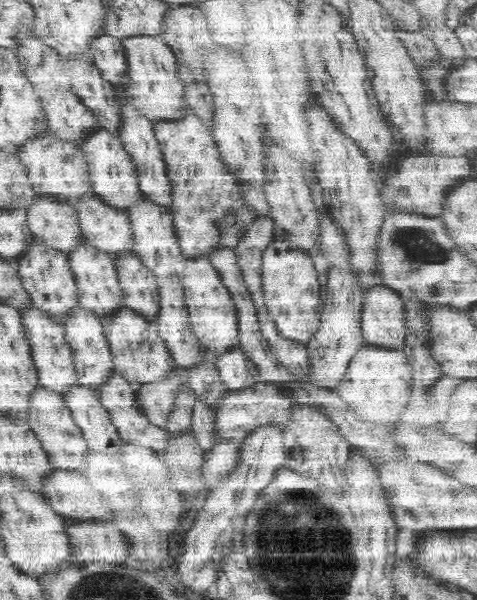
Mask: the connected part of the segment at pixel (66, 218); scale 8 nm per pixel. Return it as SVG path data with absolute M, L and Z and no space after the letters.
M38 196L27 210L27 224L36 240L70 254L83 244L75 206L57 198Z

